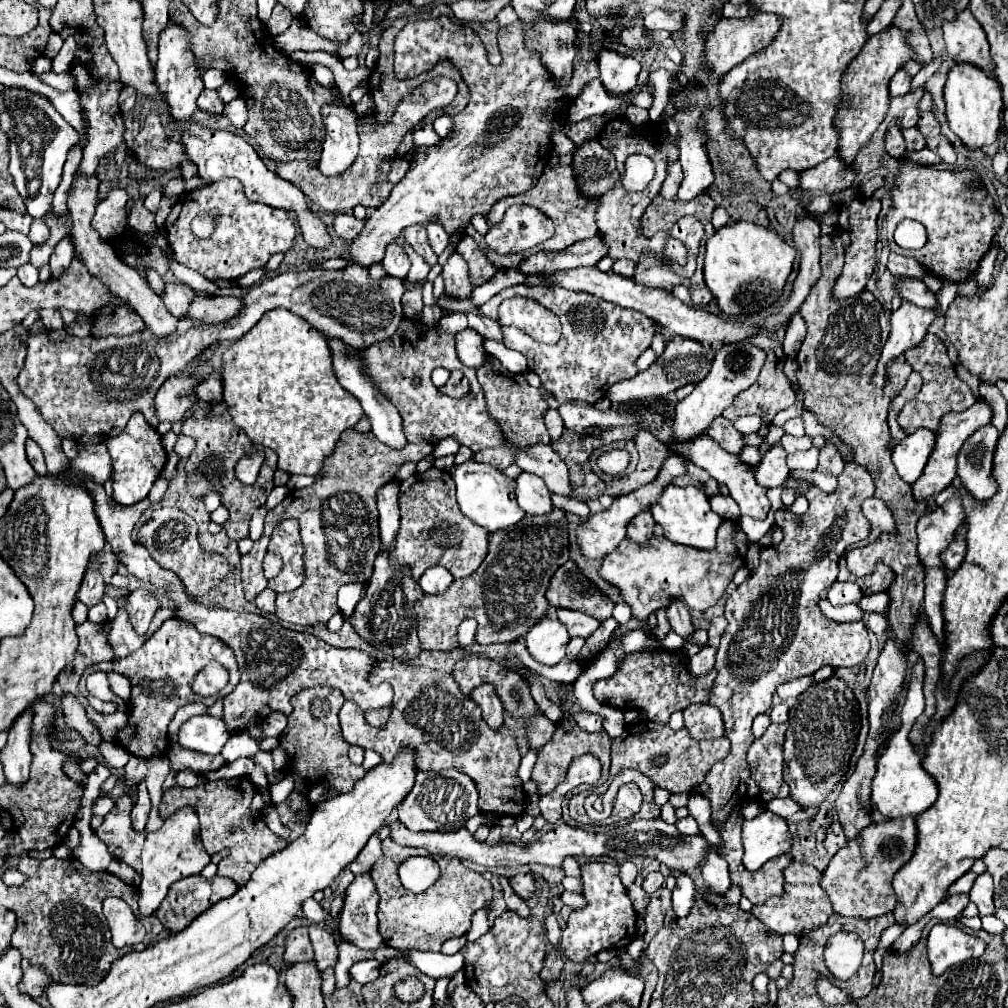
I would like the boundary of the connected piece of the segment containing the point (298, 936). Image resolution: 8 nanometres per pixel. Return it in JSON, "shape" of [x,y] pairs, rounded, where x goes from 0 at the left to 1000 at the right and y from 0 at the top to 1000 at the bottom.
{"shape":[[[304,920],[290,922],[284,930],[284,945],[282,945],[284,957],[292,957],[296,953],[308,953],[308,951],[312,951],[312,943],[306,930],[306,922]]]}

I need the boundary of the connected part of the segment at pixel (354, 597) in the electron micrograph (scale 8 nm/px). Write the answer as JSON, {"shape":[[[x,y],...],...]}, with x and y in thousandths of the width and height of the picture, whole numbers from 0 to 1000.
{"shape":[[[347,578],[347,580],[337,582],[337,586],[335,586],[335,602],[337,602],[339,610],[343,610],[343,614],[347,614],[353,598],[357,596],[357,590],[359,590],[359,580],[355,580],[355,578]]]}

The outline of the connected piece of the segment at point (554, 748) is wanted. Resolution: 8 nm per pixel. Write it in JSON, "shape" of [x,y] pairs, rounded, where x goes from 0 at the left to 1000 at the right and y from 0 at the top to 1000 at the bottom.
{"shape":[[[560,699],[558,703],[560,703],[560,711],[558,711],[558,715],[552,717],[550,733],[534,745],[534,755],[532,755],[532,759],[530,759],[530,763],[528,763],[528,773],[534,777],[536,789],[542,789],[542,787],[546,787],[552,779],[556,779],[556,777],[560,775],[560,771],[562,771],[562,765],[563,765],[567,753],[569,753],[569,751],[575,751],[575,749],[579,749],[579,747],[585,747],[585,749],[589,749],[589,751],[595,753],[595,759],[597,759],[595,777],[599,777],[603,773],[607,733],[603,731],[601,725],[595,725],[595,727],[577,725],[577,723],[571,719],[571,715],[565,711],[563,699]]]}

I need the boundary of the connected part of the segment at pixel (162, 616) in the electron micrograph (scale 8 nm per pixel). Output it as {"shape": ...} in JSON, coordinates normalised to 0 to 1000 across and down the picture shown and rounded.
{"shape":[[[159,602],[159,604],[155,606],[148,620],[147,626],[144,629],[145,633],[149,633],[155,624],[157,624],[157,622],[159,622],[164,615],[169,614],[169,612],[175,612],[175,606],[173,606],[173,604],[165,604],[165,602]]]}

